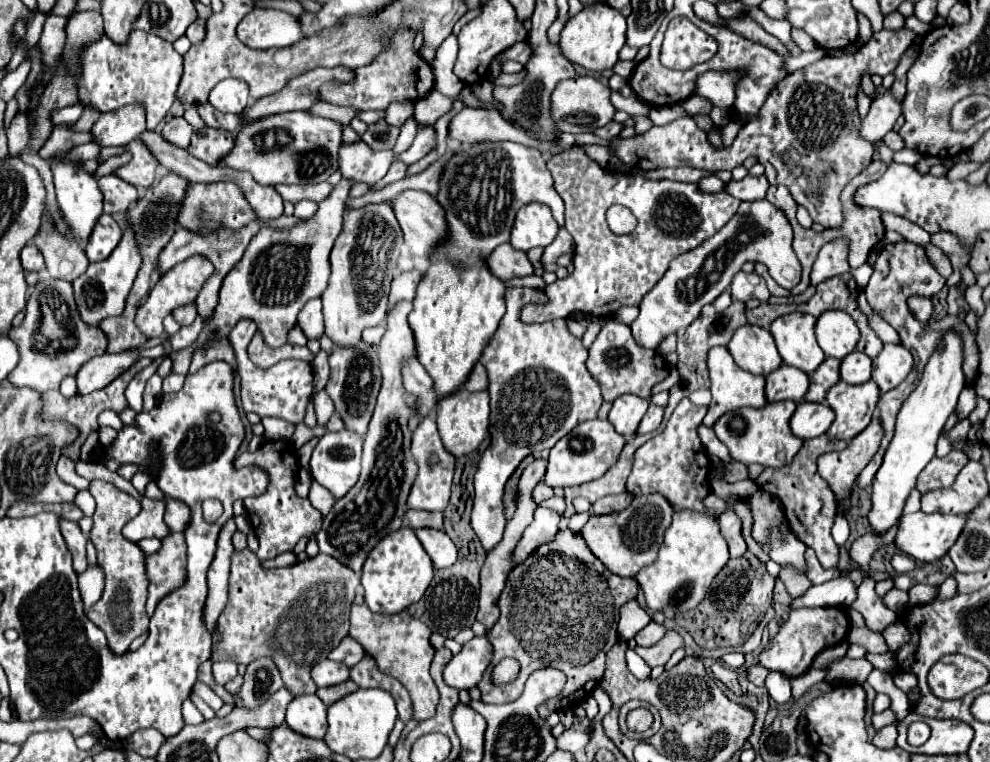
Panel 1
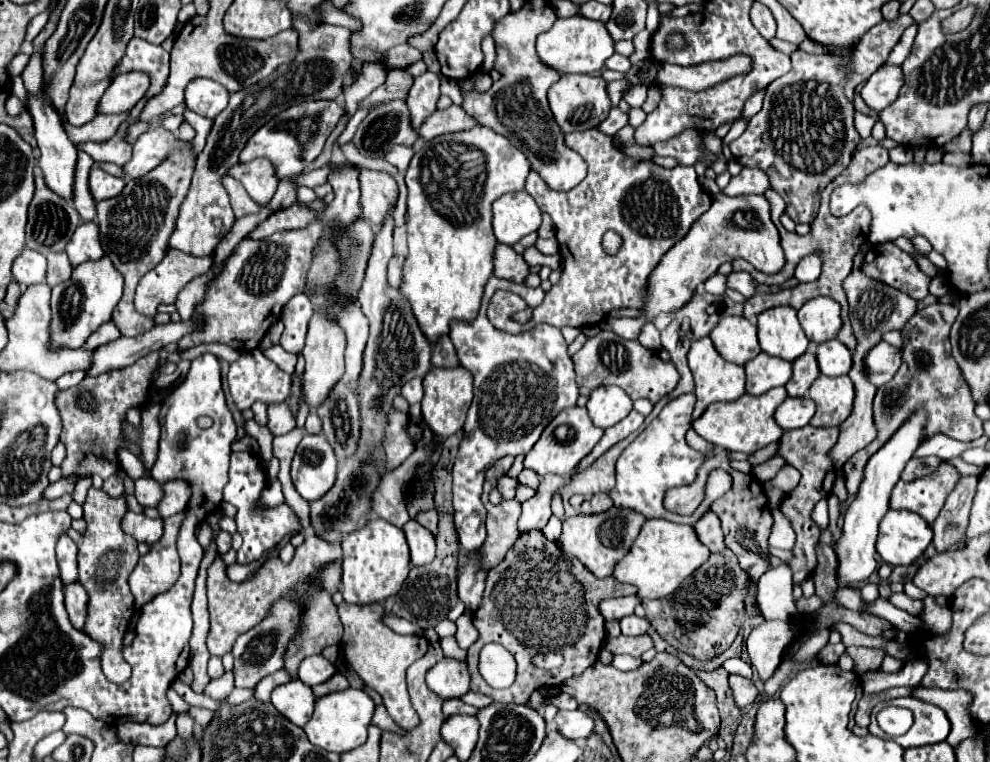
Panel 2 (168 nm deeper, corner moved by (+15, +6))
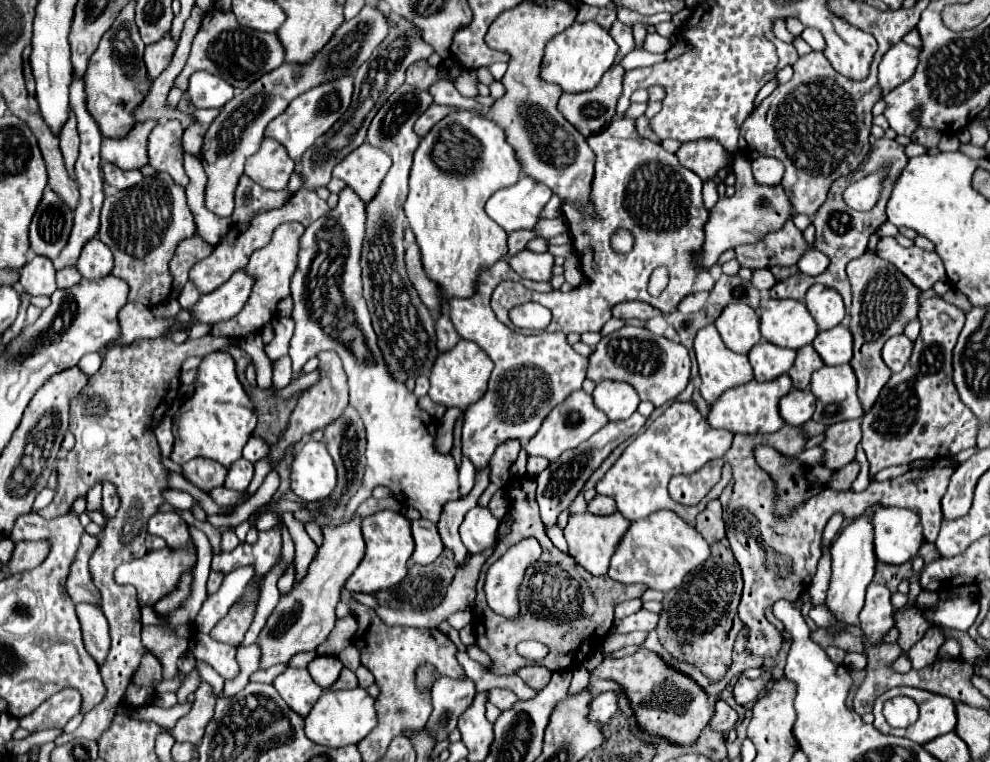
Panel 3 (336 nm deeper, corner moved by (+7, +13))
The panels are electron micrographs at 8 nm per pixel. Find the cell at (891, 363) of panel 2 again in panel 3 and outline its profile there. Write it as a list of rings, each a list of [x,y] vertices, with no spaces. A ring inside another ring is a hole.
[[[905,334],[893,336],[885,342],[883,360],[891,368],[891,372],[901,372],[903,370],[903,366],[907,364],[907,360],[911,356],[911,348],[913,348],[913,342]]]

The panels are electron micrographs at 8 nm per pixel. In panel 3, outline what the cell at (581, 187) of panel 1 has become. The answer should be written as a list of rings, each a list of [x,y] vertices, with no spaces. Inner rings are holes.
[[[615,118],[605,130],[587,138],[587,142],[597,156],[591,200],[601,218],[591,220],[573,210],[573,206],[563,206],[587,284],[573,288],[571,292],[557,290],[539,294],[527,290],[519,282],[501,282],[493,292],[491,308],[511,330],[525,332],[509,320],[509,310],[525,302],[537,302],[551,310],[553,320],[547,326],[547,332],[585,334],[599,332],[611,318],[611,308],[619,302],[641,300],[667,314],[675,310],[685,296],[711,292],[715,284],[709,270],[697,268],[697,256],[703,252],[705,224],[709,220],[701,198],[701,178],[683,168],[677,156],[667,152],[661,144],[641,138],[633,118]],[[619,228],[629,230],[635,238],[633,250],[627,254],[609,250],[609,240]],[[659,266],[669,268],[669,284],[661,296],[653,298],[647,292],[647,284],[651,272]]]

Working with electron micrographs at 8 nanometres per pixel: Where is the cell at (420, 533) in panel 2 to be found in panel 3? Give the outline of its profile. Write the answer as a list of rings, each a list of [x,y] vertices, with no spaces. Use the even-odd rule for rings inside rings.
[[[419,518],[413,522],[411,530],[413,530],[413,540],[415,540],[415,552],[413,552],[411,560],[421,566],[435,562],[435,558],[443,552],[437,526],[429,520]]]

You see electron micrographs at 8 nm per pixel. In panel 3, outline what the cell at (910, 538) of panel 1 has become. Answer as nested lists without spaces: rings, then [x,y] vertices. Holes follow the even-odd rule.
[[[877,508],[873,512],[873,550],[883,564],[905,564],[913,560],[923,544],[921,520],[905,508]]]

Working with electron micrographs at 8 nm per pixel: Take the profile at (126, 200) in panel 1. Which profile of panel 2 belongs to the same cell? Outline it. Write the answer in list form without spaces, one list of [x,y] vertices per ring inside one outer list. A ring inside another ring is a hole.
[[[93,167],[89,173],[89,191],[91,191],[95,203],[117,197],[123,191],[123,187],[125,187],[125,181],[121,177],[109,175],[109,173],[101,171],[99,167]]]

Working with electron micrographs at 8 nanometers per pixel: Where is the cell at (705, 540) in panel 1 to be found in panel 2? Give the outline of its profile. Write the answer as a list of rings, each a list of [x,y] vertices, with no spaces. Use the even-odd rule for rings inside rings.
[[[647,519],[629,555],[625,555],[615,565],[613,575],[621,583],[635,585],[639,599],[663,599],[673,593],[685,577],[699,569],[709,559],[709,555],[711,551],[699,541],[693,527],[671,523],[665,519]]]

